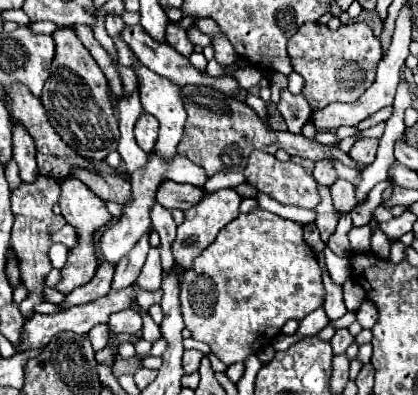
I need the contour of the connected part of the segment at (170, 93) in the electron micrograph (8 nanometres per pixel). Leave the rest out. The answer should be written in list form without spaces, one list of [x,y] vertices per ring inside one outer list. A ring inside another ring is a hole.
[[[117,47],[117,53],[119,53],[119,59],[121,59],[121,65],[133,65],[137,69],[143,109],[147,113],[151,113],[159,121],[159,139],[157,139],[155,151],[163,159],[171,159],[177,153],[177,143],[179,143],[179,139],[183,135],[183,125],[185,125],[185,119],[187,119],[183,101],[181,101],[181,85],[177,85],[177,83],[173,83],[173,81],[149,71],[145,65],[141,65],[139,59],[135,59],[135,55],[133,55],[133,51],[129,47]]]

